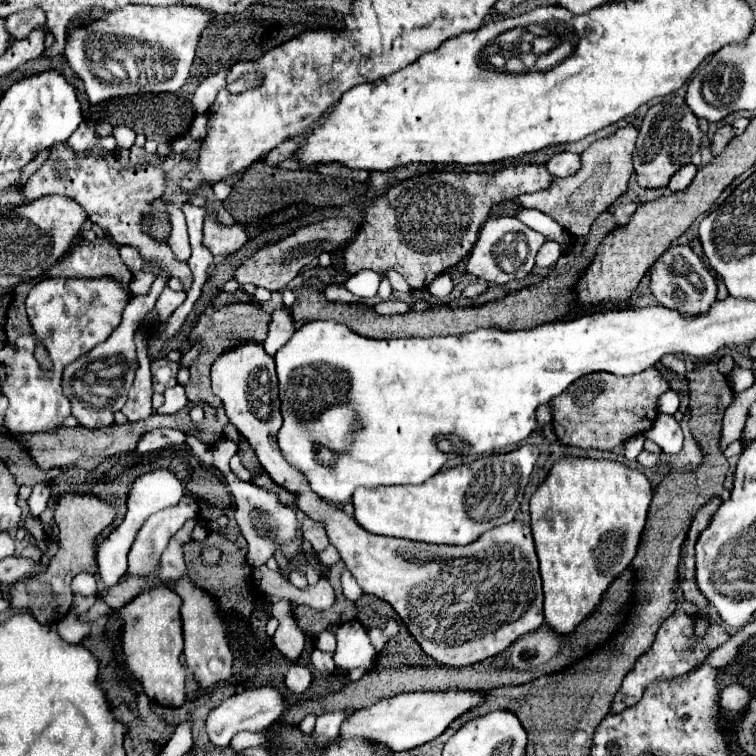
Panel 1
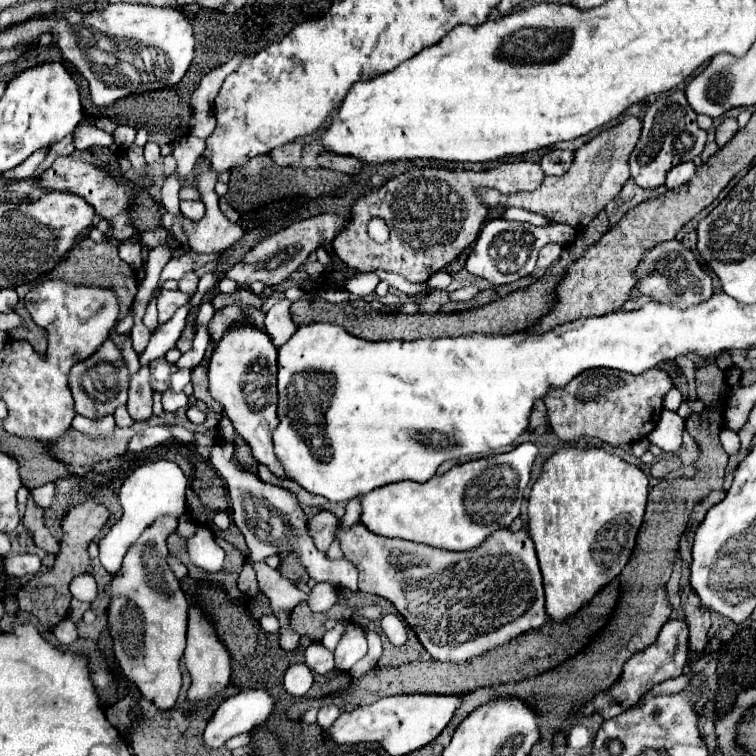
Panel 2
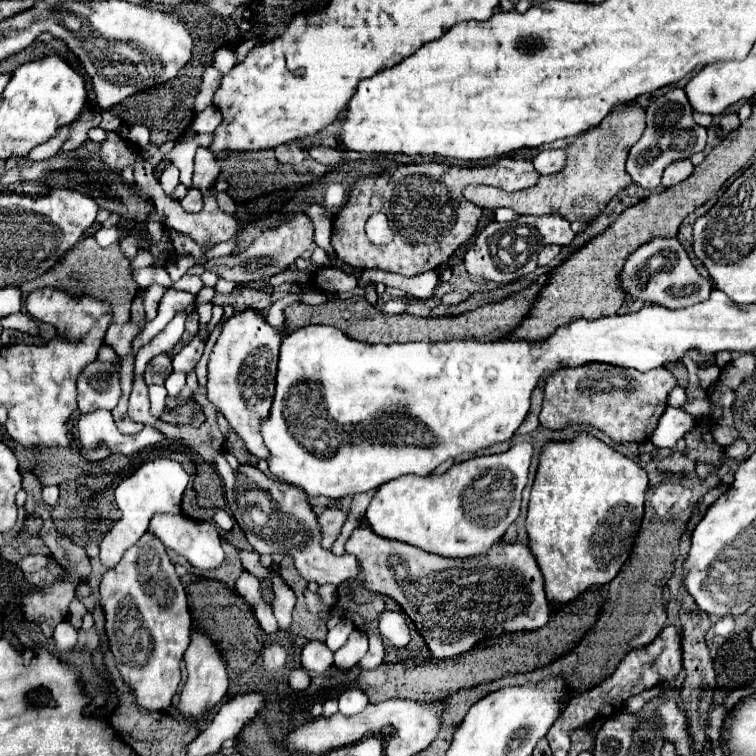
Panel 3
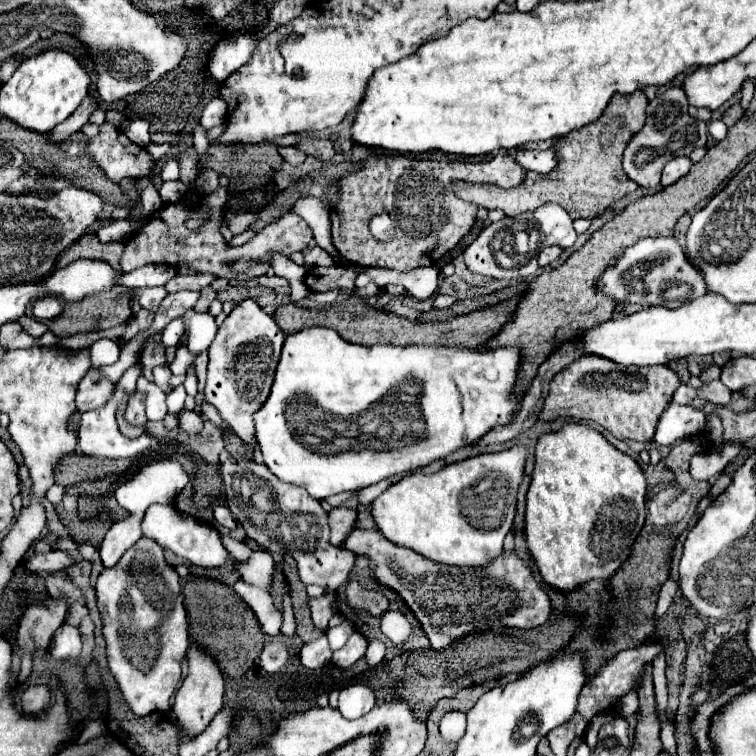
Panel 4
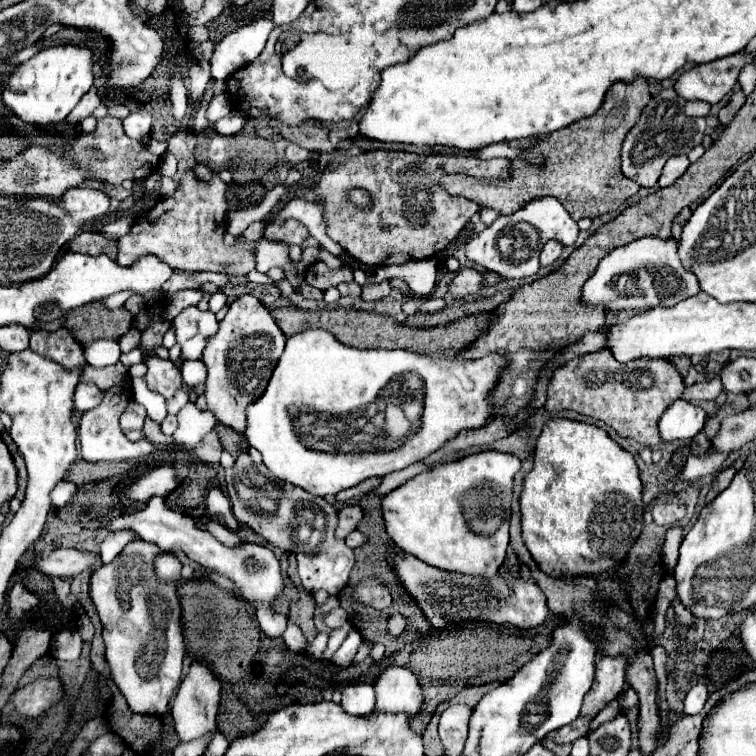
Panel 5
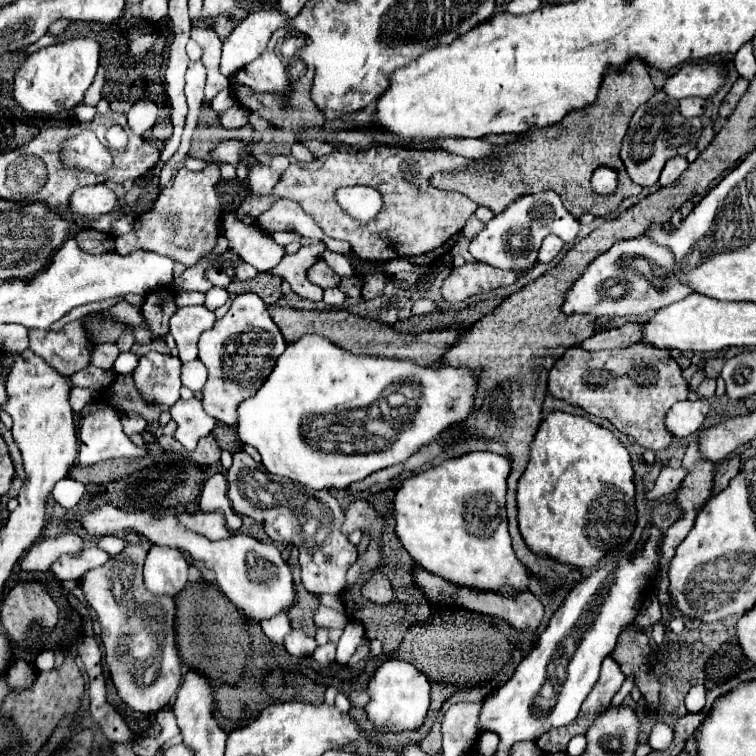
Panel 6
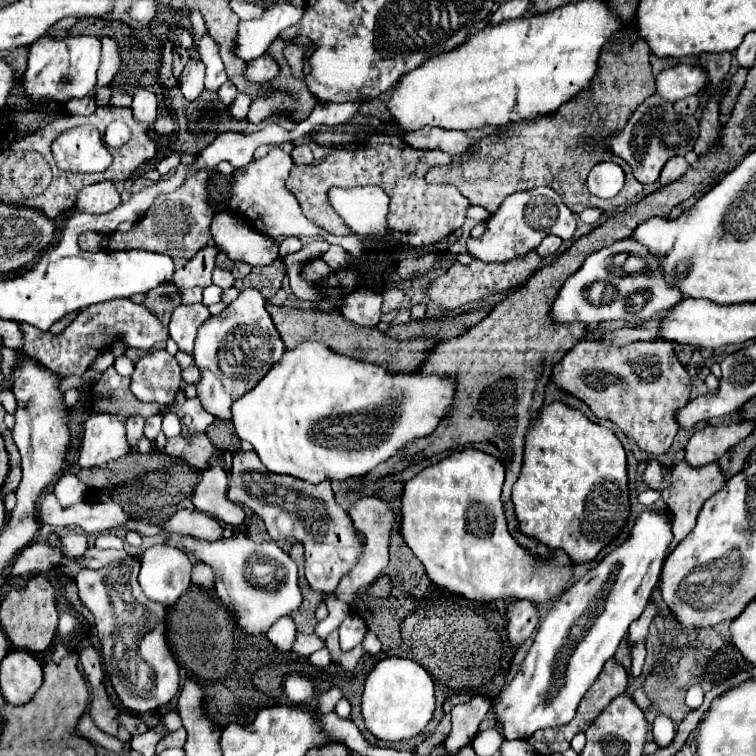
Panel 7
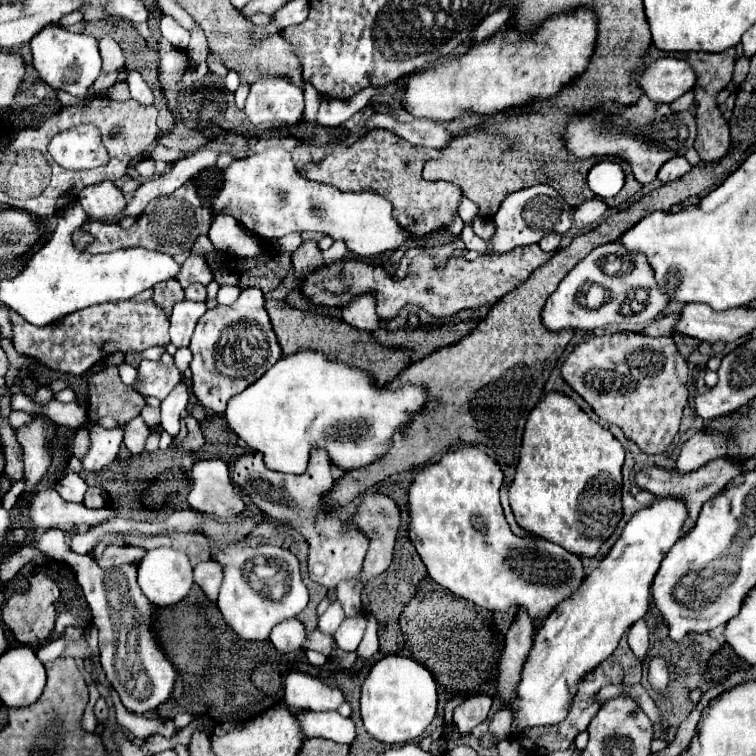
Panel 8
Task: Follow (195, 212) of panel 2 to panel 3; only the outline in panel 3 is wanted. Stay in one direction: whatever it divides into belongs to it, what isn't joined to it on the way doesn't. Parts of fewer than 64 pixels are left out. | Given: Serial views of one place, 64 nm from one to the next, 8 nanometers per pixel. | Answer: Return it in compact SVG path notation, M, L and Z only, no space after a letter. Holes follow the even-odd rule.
M188 188L188 194L180 200L186 212L200 212L202 210L202 192L196 188Z

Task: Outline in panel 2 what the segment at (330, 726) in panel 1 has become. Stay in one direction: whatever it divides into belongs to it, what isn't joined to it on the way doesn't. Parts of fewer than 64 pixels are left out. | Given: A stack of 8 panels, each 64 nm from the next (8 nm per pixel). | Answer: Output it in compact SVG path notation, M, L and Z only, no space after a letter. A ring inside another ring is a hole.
M336 706L320 708L320 712L318 712L318 726L330 728L338 716L340 716L340 708L336 708Z

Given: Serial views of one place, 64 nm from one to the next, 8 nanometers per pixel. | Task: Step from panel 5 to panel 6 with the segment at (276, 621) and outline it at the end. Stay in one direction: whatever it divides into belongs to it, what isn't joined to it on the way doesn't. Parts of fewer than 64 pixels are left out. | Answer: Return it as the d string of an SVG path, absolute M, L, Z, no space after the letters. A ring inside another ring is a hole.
M280 614L280 616L274 616L272 620L266 620L262 622L262 632L278 646L284 644L284 638L290 634L292 626L290 626L290 618L286 614Z

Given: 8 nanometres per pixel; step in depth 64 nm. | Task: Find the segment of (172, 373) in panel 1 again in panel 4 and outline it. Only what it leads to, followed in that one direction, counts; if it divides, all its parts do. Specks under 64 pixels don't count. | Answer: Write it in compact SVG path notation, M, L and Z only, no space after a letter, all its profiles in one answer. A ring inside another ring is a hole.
M162 332L152 334L152 336L148 336L148 340L142 346L142 358L140 358L140 362L144 364L144 376L148 380L152 380L150 376L152 376L152 368L156 364L166 364L166 360L164 360L164 346L160 344L162 342L160 338L162 338Z

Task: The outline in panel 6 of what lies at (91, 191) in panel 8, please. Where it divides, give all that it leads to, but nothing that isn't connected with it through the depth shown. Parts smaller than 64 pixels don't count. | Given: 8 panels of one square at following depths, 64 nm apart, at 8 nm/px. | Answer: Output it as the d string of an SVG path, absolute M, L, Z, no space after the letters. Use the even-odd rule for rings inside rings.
M106 184L84 186L72 194L70 210L76 210L76 214L82 216L100 216L114 210L116 202L116 194Z

